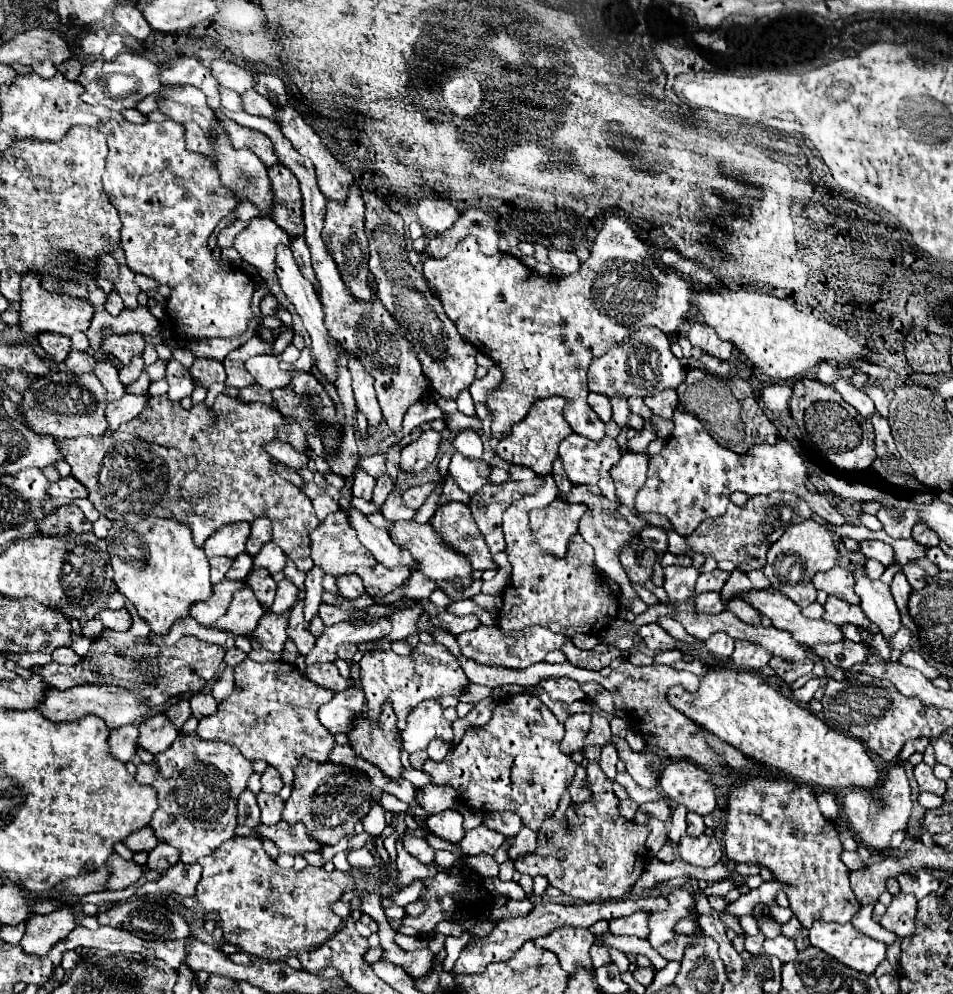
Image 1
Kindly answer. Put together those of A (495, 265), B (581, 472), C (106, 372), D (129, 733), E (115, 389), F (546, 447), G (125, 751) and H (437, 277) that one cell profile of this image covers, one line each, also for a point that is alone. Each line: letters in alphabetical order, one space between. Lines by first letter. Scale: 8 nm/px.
A H
B
C E
D G
F

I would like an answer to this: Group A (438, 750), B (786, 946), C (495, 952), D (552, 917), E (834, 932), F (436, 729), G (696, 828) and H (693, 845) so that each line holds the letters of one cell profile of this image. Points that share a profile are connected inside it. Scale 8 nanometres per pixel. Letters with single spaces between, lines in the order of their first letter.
A
B
C D
E
F
G
H

